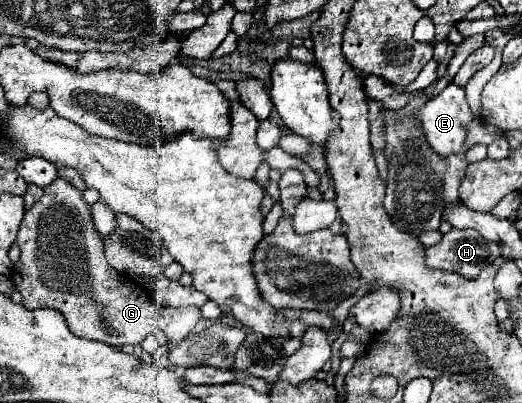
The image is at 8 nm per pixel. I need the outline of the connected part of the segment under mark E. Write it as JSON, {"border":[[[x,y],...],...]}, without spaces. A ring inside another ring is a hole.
{"border":[[[450,82],[442,94],[438,94],[436,98],[428,100],[420,110],[418,110],[418,124],[428,140],[428,144],[440,154],[440,156],[448,156],[448,154],[456,154],[456,150],[460,150],[460,146],[464,144],[466,138],[466,128],[472,120],[472,112],[470,106],[466,102],[464,96],[464,86],[458,86],[454,82]]]}

